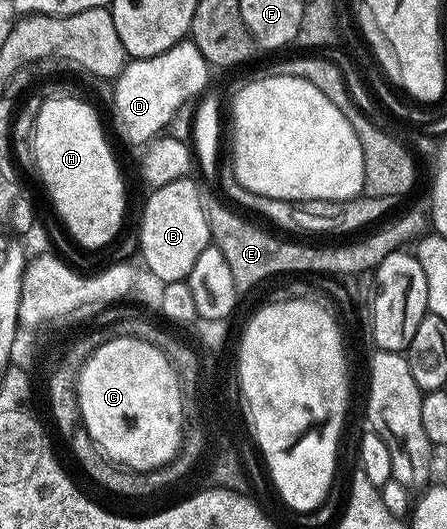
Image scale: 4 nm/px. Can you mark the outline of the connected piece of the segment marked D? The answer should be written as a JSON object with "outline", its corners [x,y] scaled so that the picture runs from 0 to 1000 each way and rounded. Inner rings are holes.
{"outline":[[[425,74],[407,76],[396,87],[387,87],[376,98],[351,102],[342,110],[295,112],[275,138],[255,149],[257,191],[257,250],[284,272],[315,272],[329,276],[340,265],[371,244],[374,234],[396,216],[396,208],[409,197],[425,197],[438,185],[454,181],[465,172],[463,149],[477,142],[474,130],[459,117],[450,95],[430,83]]]}

